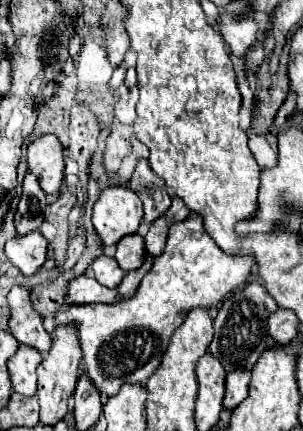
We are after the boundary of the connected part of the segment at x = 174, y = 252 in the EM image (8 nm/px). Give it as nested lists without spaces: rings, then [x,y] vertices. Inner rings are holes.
[[[194,215],[172,225],[162,255],[146,257],[144,265],[132,273],[126,273],[116,289],[108,289],[100,285],[94,277],[86,275],[72,279],[68,285],[66,303],[84,305],[72,305],[66,311],[56,311],[54,321],[56,325],[72,321],[78,323],[78,337],[84,353],[80,369],[94,381],[100,393],[116,395],[122,383],[144,385],[148,377],[158,369],[164,357],[164,349],[168,349],[168,341],[172,339],[172,333],[184,323],[188,311],[196,307],[210,309],[218,305],[228,293],[248,283],[254,265],[256,257],[252,255],[224,253],[208,237],[204,229],[204,219],[200,215]]]

